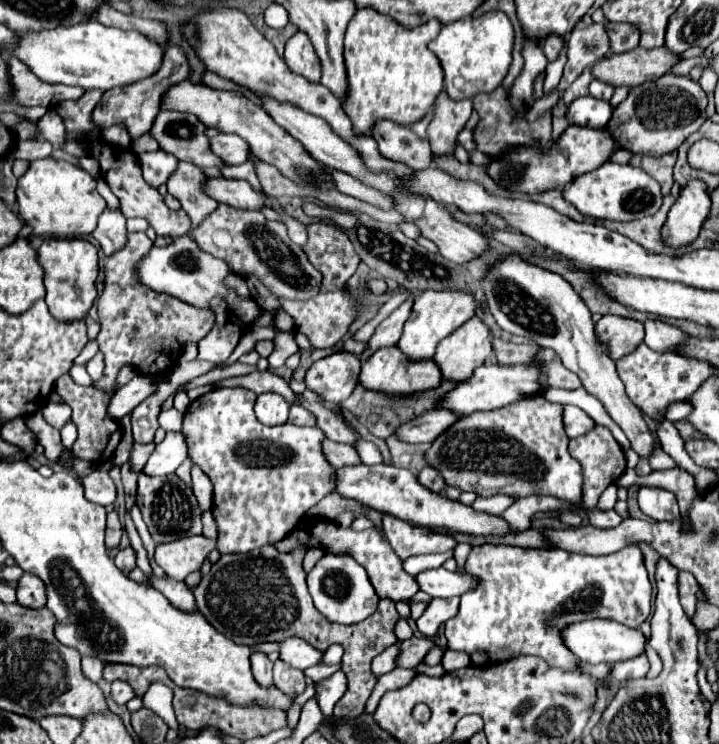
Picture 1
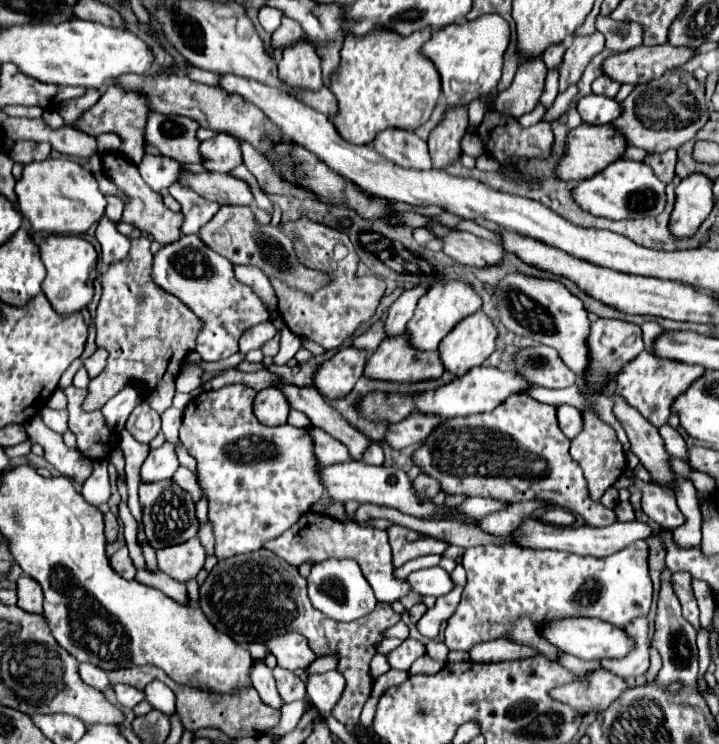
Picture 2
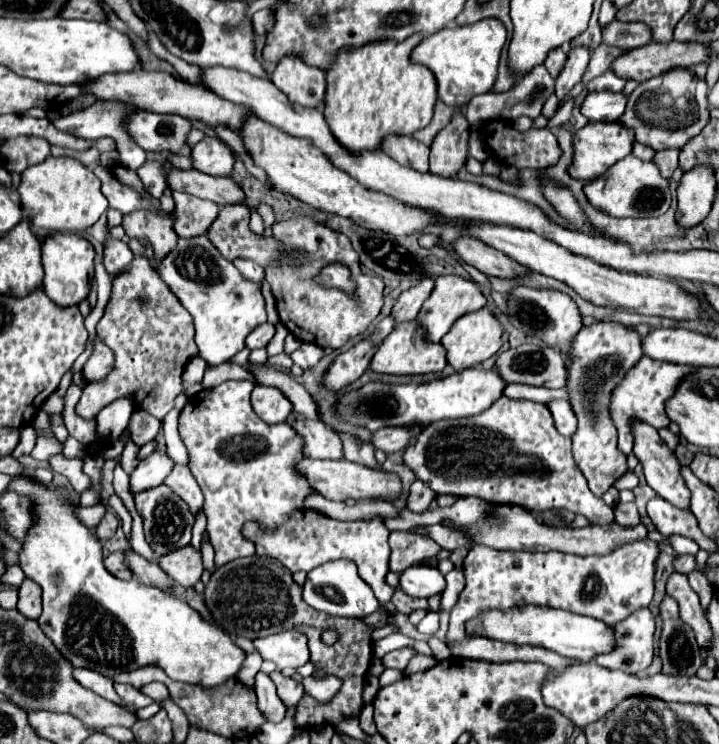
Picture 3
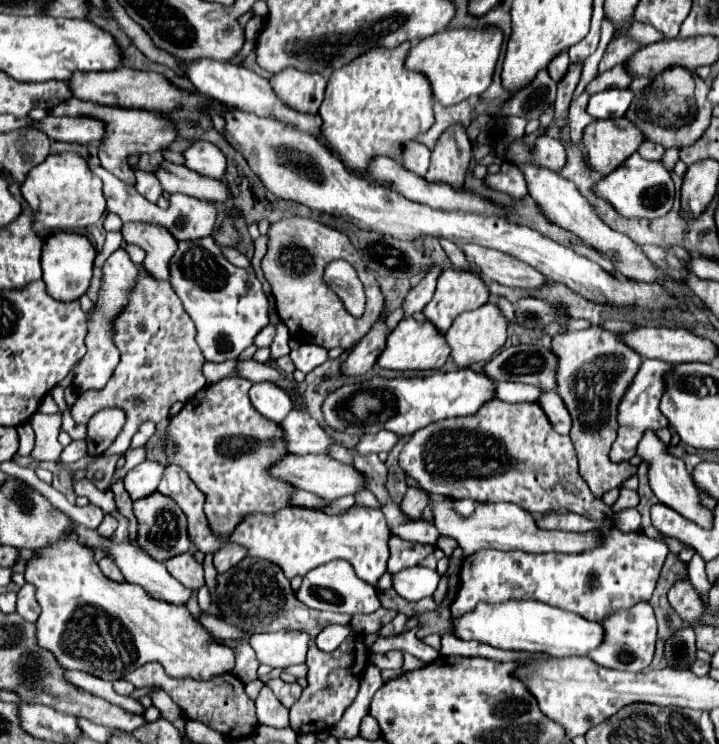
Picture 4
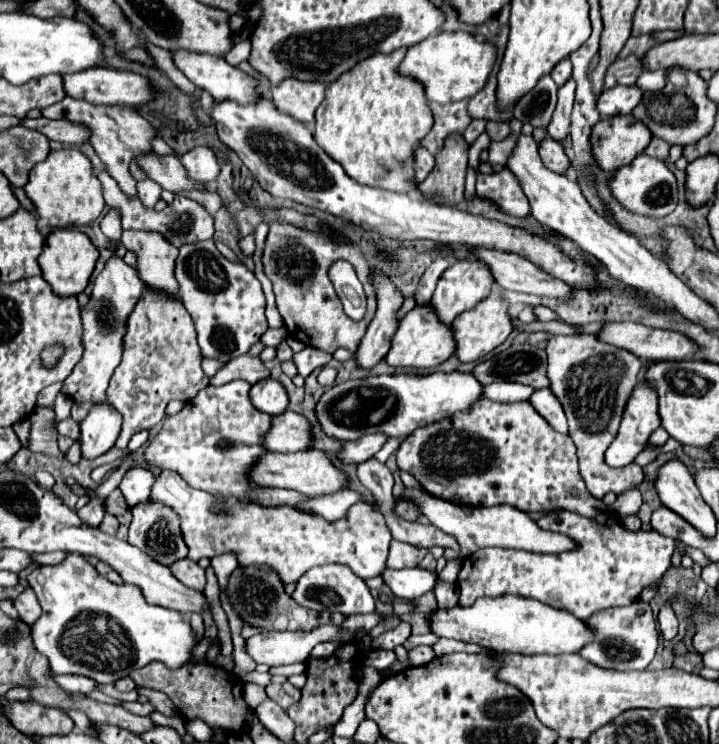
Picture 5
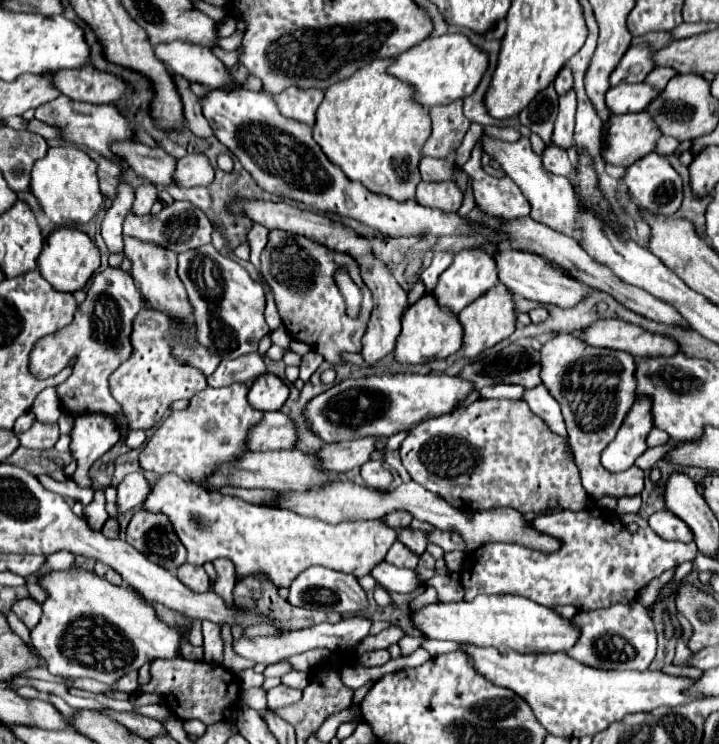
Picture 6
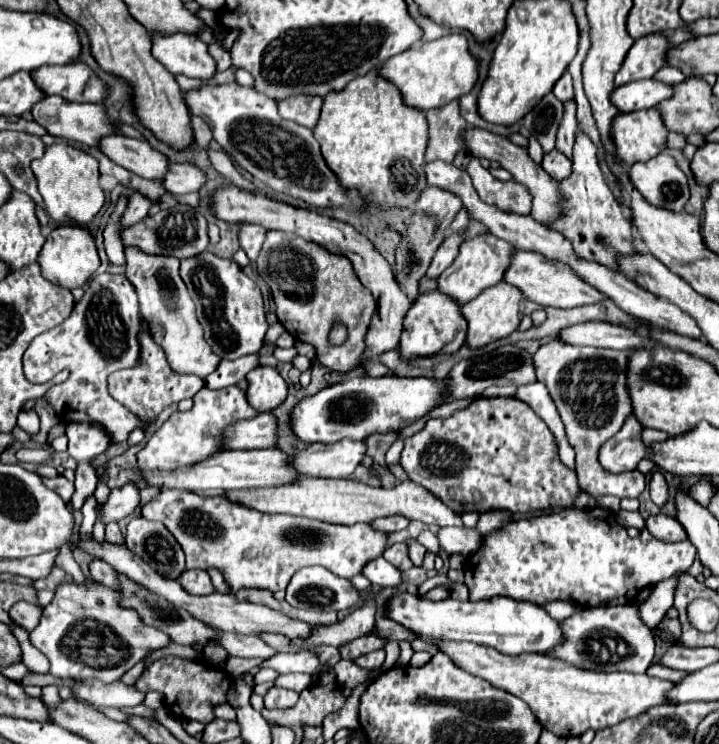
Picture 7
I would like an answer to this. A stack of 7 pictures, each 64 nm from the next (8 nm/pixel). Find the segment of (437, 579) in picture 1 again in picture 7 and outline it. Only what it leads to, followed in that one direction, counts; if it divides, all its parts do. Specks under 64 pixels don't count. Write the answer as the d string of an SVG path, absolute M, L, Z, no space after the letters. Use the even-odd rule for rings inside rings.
M382 556L370 560L364 568L362 568L362 574L372 582L372 586L398 586L402 582L402 576L400 576L400 570L392 564L388 564Z

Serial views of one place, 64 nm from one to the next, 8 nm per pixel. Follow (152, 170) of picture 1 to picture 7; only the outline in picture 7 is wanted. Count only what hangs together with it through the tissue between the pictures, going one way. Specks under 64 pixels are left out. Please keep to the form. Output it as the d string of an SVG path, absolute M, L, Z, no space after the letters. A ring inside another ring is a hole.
M132 192L128 206L120 218L120 230L126 230L126 228L138 224L142 218L146 218L148 208L150 208L148 200L144 200L144 196L136 196L136 192Z

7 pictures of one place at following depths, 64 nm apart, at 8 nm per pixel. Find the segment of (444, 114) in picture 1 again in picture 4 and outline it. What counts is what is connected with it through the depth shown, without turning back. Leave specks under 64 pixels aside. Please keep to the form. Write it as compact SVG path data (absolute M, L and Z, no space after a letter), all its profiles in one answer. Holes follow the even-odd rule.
M460 124L452 126L444 132L444 136L440 136L436 148L432 150L432 164L424 178L428 178L428 182L444 182L454 190L462 190L470 160L472 144L466 130L460 128Z

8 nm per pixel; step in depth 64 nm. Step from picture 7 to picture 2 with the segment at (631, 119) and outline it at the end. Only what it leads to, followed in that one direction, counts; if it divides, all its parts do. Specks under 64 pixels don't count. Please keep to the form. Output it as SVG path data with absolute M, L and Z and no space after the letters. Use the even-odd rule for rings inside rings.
M582 124L576 130L570 130L568 140L566 140L566 154L556 172L558 172L558 176L562 176L562 180L582 182L582 180L602 172L608 164L622 158L626 146L628 146L626 138L620 136L620 132L614 128L614 124L602 124L602 126Z

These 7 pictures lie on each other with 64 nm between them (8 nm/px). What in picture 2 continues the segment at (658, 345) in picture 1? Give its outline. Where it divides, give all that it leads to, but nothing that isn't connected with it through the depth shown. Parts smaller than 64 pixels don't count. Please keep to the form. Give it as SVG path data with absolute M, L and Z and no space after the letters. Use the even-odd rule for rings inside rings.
M644 322L640 328L642 328L642 336L644 336L644 344L646 344L646 348L652 348L656 336L664 332L664 328L660 328L656 322Z

